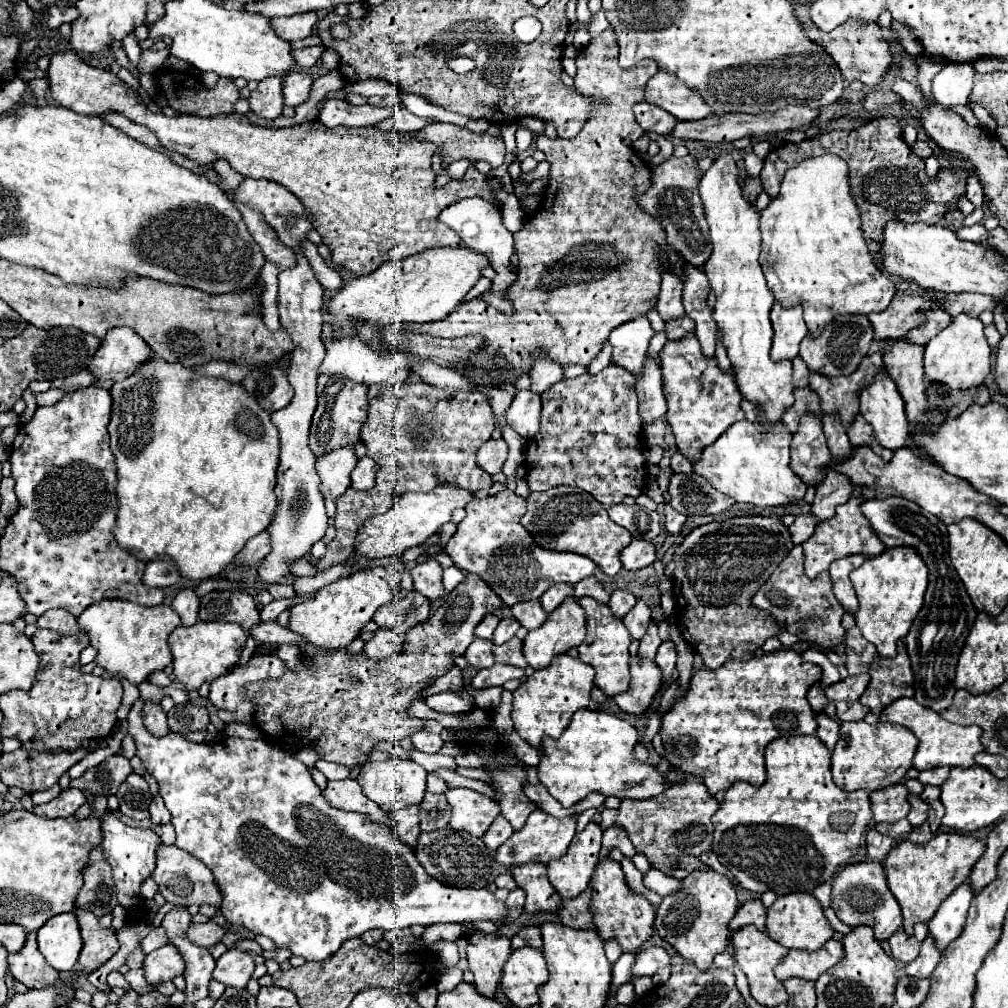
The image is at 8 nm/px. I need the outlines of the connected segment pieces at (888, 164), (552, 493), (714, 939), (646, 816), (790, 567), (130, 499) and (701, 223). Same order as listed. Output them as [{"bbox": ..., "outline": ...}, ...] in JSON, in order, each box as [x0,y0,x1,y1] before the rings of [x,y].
[{"bbox":[760,115,968,243],"outline":[[[892,115],[872,119],[854,131],[830,131],[812,139],[804,139],[802,143],[782,143],[774,147],[766,155],[764,167],[760,171],[764,191],[770,197],[776,197],[786,169],[796,167],[802,159],[818,157],[824,153],[838,155],[848,163],[850,193],[866,225],[866,235],[876,243],[882,243],[882,231],[888,221],[924,221],[936,225],[948,211],[958,209],[958,199],[966,193],[968,169],[964,165],[940,167],[936,177],[928,177],[924,161],[916,157],[904,143],[900,121]]]},{"bbox":[522,487,632,577],"outline":[[[552,487],[544,493],[532,493],[528,497],[528,511],[522,517],[522,525],[530,531],[536,545],[552,551],[572,551],[590,557],[602,573],[614,577],[622,569],[620,551],[632,541],[632,535],[620,525],[612,523],[604,505],[592,495],[576,487]]]},{"bbox":[654,869,738,971],"outline":[[[714,869],[692,871],[682,881],[680,891],[676,891],[670,897],[664,897],[662,905],[656,911],[654,929],[666,943],[670,943],[676,949],[678,955],[694,963],[700,971],[708,971],[712,959],[718,953],[724,953],[728,947],[730,937],[728,923],[736,915],[736,909],[738,909],[736,891],[724,875],[716,873]]]},{"bbox":[614,775,720,873],"outline":[[[688,775],[690,779],[684,785],[672,785],[652,801],[622,801],[614,827],[620,827],[628,833],[632,845],[638,853],[646,855],[650,865],[668,873],[678,867],[682,855],[698,857],[712,847],[712,821],[710,817],[720,807],[718,801],[704,789],[700,777]]]},{"bbox":[752,545,846,649],"outline":[[[796,545],[788,553],[788,557],[776,567],[776,571],[758,589],[752,601],[756,607],[772,613],[772,617],[776,617],[786,631],[802,637],[810,645],[816,645],[822,649],[834,649],[836,645],[842,643],[842,637],[846,633],[842,627],[844,607],[836,601],[832,593],[832,581],[826,571],[820,573],[820,577],[816,579],[808,579],[804,575],[804,553],[800,545]]]},{"bbox":[108,357,280,581],"outline":[[[152,357],[148,365],[142,365],[140,373],[114,383],[110,395],[114,405],[112,405],[112,421],[108,425],[108,433],[110,433],[110,451],[116,457],[116,473],[118,473],[118,483],[116,483],[118,513],[116,513],[116,527],[112,531],[114,539],[122,549],[130,551],[138,561],[150,563],[162,559],[174,563],[178,573],[186,579],[204,581],[218,577],[234,561],[236,553],[246,545],[246,541],[266,529],[268,517],[276,511],[274,485],[276,485],[280,445],[278,445],[278,429],[272,425],[270,413],[260,409],[260,405],[256,405],[256,399],[244,393],[242,385],[228,385],[228,381],[214,377],[196,377],[192,369],[166,363],[164,359],[158,357]]]},{"bbox":[636,155,712,267],"outline":[[[672,155],[670,159],[654,167],[650,171],[650,177],[652,177],[650,189],[642,195],[636,195],[640,209],[660,221],[660,225],[666,231],[666,241],[672,249],[676,249],[690,265],[702,267],[712,253],[712,243],[710,243],[708,223],[704,217],[702,199],[698,195],[698,183],[702,179],[698,161],[692,155],[686,157]]]}]

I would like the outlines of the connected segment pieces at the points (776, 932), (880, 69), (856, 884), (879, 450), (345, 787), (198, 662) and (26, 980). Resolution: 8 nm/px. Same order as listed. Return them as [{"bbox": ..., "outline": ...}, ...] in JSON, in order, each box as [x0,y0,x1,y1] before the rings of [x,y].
[{"bbox":[766,893,834,951],"outline":[[[792,893],[778,897],[776,903],[768,909],[766,931],[774,941],[784,945],[786,949],[802,949],[802,951],[818,951],[834,935],[834,929],[824,917],[820,903],[810,893]]]},{"bbox":[804,19,894,87],"outline":[[[810,19],[810,25],[804,25],[804,33],[832,55],[832,59],[838,63],[844,79],[848,79],[848,81],[858,79],[868,87],[876,87],[878,83],[882,83],[884,75],[894,65],[894,57],[890,55],[890,45],[886,43],[884,33],[882,31],[850,31],[844,27],[848,27],[848,25],[842,25],[830,33],[820,33]]]},{"bbox":[830,861,902,941],"outline":[[[862,861],[862,863],[846,865],[832,881],[830,907],[836,911],[836,917],[850,927],[870,925],[878,941],[884,941],[890,935],[894,935],[902,925],[900,905],[894,899],[892,891],[888,889],[882,863],[876,863],[876,861]]]},{"bbox":[848,417,892,461],"outline":[[[856,417],[856,421],[854,421],[854,425],[852,425],[852,433],[848,433],[848,437],[850,437],[850,443],[854,445],[854,447],[858,447],[858,445],[866,445],[866,447],[870,447],[876,455],[880,455],[884,461],[890,461],[892,459],[892,451],[888,451],[888,449],[884,449],[884,447],[880,447],[878,445],[878,441],[872,437],[872,429],[870,429],[870,425],[864,421],[864,417]]]},{"bbox":[324,779,396,829],"outline":[[[352,779],[330,781],[326,791],[324,791],[324,797],[336,809],[358,811],[358,813],[366,815],[374,823],[380,823],[380,825],[384,825],[388,829],[396,829],[396,825],[392,825],[392,817],[362,793],[358,781],[352,781]]]},{"bbox":[168,621,248,691],"outline":[[[198,621],[192,627],[176,627],[168,639],[174,657],[174,675],[184,685],[186,691],[198,691],[202,683],[212,683],[216,677],[226,675],[238,663],[240,653],[246,645],[248,633],[236,623],[212,623]]]},{"bbox":[8,933,74,999],"outline":[[[28,933],[28,941],[24,949],[16,955],[8,955],[10,973],[14,979],[24,983],[28,989],[44,989],[44,987],[56,987],[62,995],[68,995],[68,999],[74,999],[74,987],[64,983],[56,969],[52,969],[46,959],[40,955],[36,947],[36,933]]]}]

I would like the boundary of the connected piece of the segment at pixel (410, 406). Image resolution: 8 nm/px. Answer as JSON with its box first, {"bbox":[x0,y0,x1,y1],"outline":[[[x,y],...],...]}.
{"bbox":[316,383,494,571],"outline":[[[408,383],[400,389],[372,385],[368,389],[368,419],[360,439],[368,449],[368,457],[378,463],[376,485],[364,493],[348,489],[336,499],[336,537],[328,543],[326,555],[316,567],[326,571],[348,559],[354,553],[358,527],[368,517],[384,513],[404,491],[428,491],[436,485],[454,485],[466,491],[488,489],[492,479],[476,465],[476,449],[490,439],[492,419],[494,413],[480,393],[454,393],[426,383]]]}

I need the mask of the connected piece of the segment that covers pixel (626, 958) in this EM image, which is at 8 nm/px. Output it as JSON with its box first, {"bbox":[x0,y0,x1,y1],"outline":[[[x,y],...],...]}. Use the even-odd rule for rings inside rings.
{"bbox":[610,953,634,995],"outline":[[[622,953],[622,957],[614,963],[614,969],[612,969],[612,991],[610,991],[612,995],[614,995],[614,991],[616,991],[620,985],[624,985],[624,983],[630,981],[628,973],[630,973],[632,961],[634,961],[634,955],[632,955],[632,953]]]}

